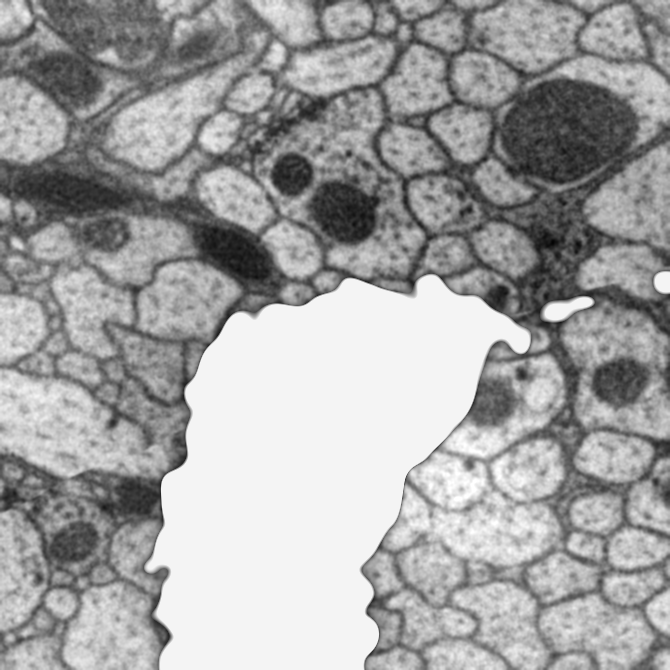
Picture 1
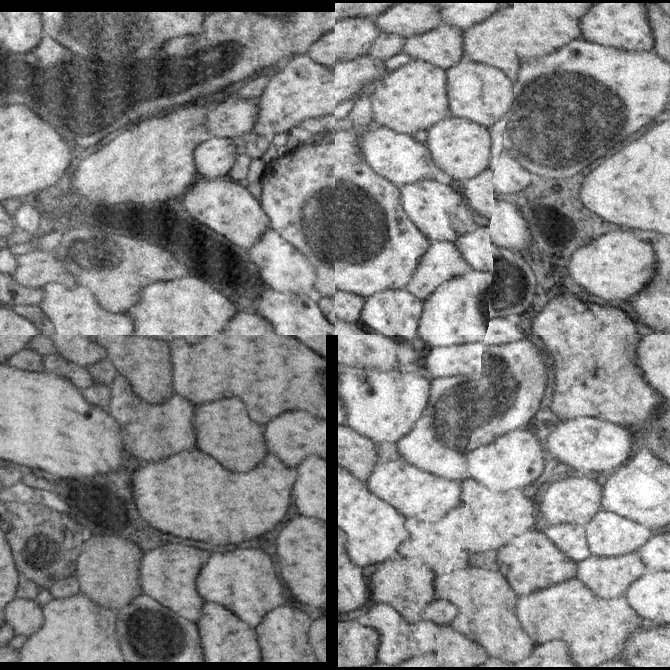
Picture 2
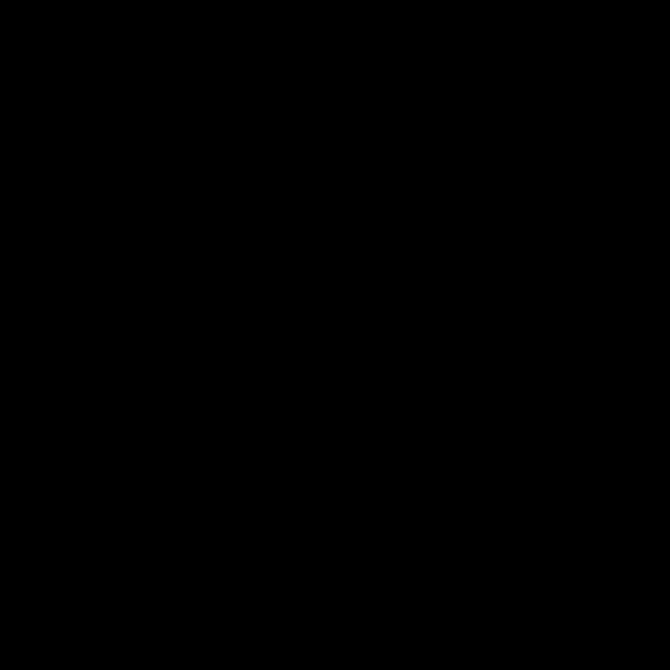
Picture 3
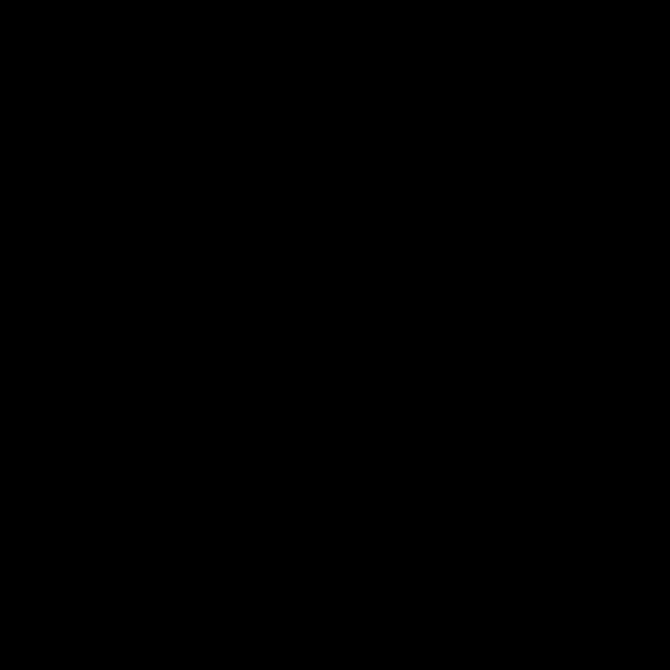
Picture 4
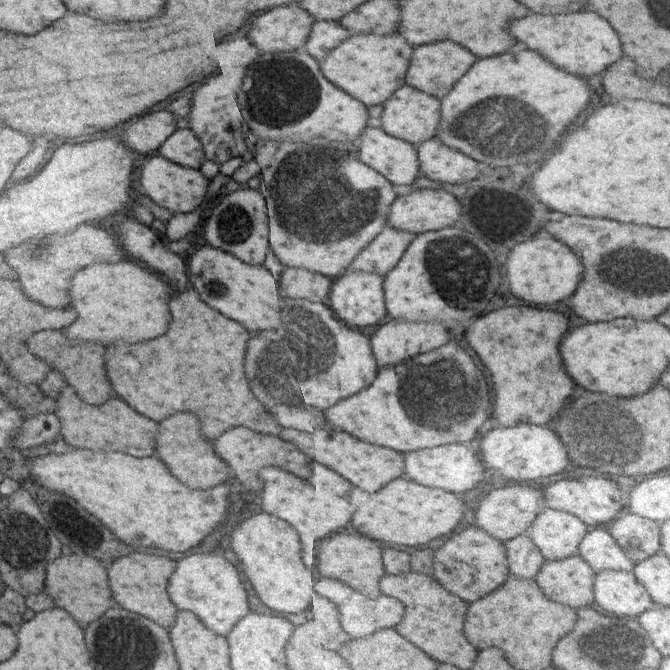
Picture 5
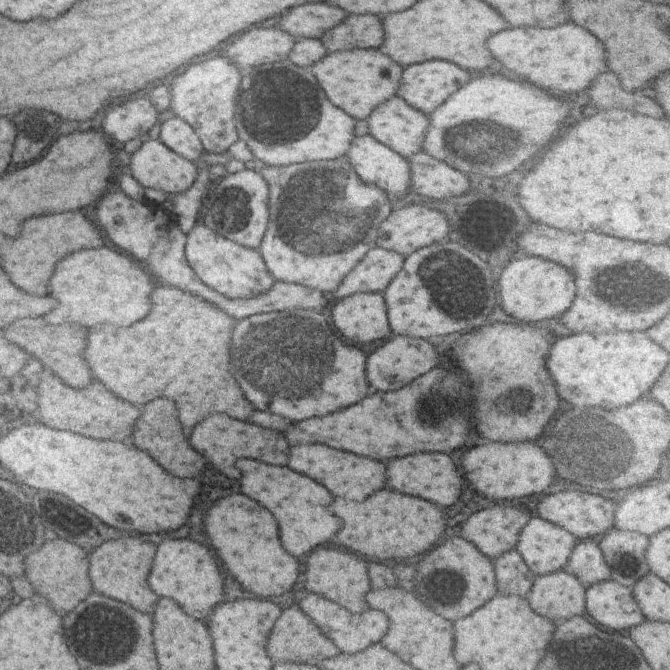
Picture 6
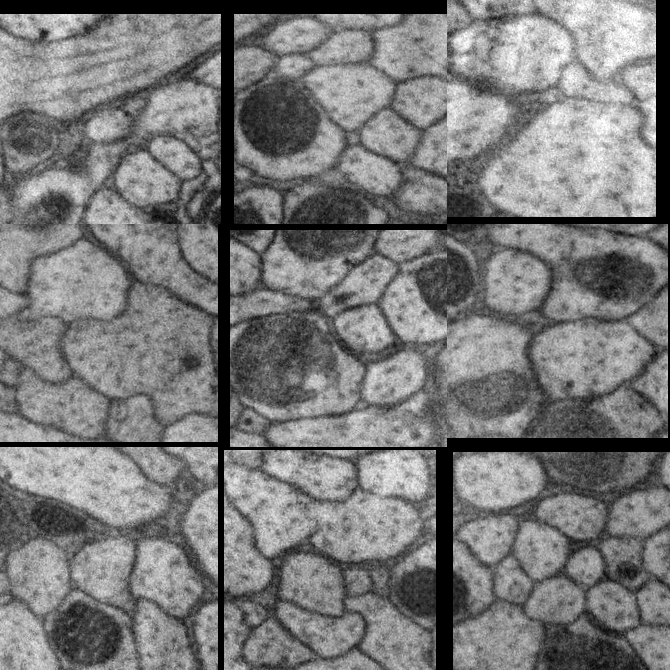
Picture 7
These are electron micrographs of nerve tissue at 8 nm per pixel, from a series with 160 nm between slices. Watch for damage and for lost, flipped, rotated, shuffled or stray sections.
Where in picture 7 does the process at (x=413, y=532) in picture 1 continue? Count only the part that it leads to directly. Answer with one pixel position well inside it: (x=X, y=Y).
(x=278, y=511)

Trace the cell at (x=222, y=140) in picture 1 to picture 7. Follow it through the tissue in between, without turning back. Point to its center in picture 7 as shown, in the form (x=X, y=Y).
(x=176, y=156)

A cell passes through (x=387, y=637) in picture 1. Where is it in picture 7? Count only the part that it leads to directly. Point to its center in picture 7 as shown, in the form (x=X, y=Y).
(x=270, y=645)

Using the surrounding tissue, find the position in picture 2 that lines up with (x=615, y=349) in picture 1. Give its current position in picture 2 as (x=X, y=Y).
(x=606, y=336)

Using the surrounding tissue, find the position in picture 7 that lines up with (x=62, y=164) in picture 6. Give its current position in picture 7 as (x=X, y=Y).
(x=59, y=177)

